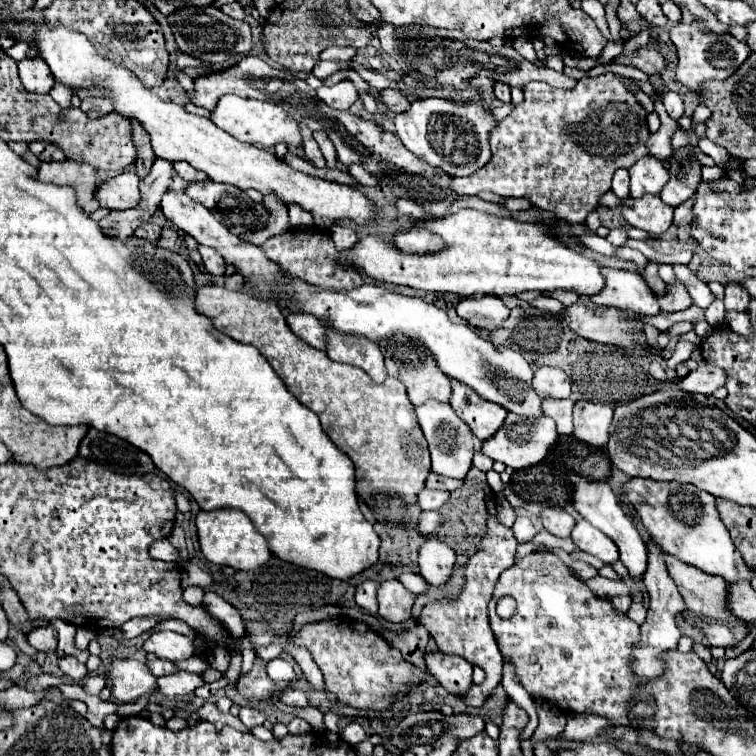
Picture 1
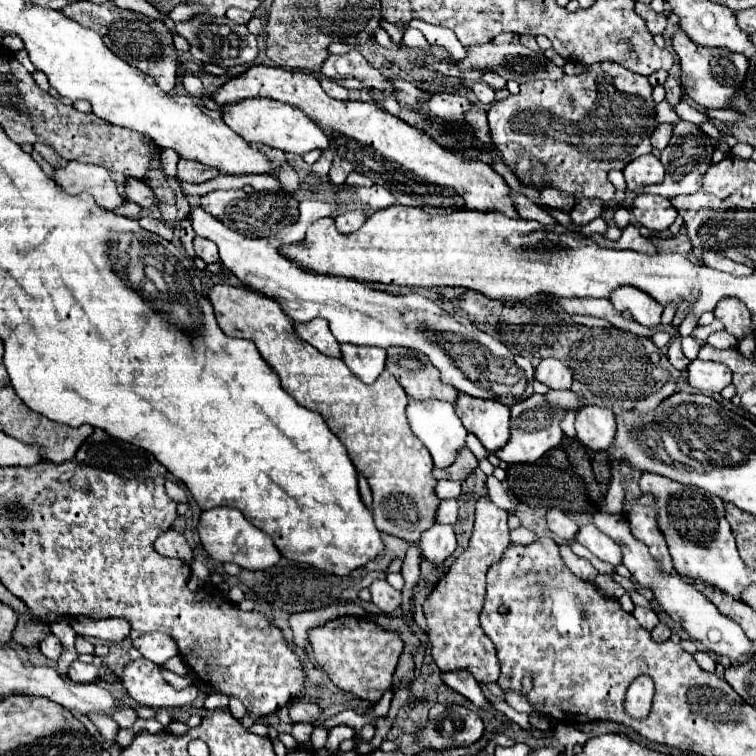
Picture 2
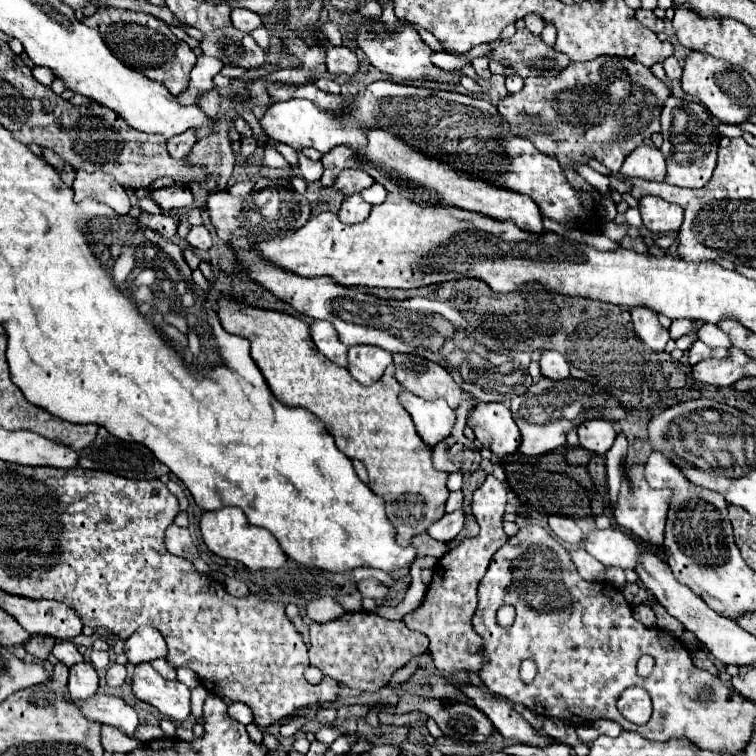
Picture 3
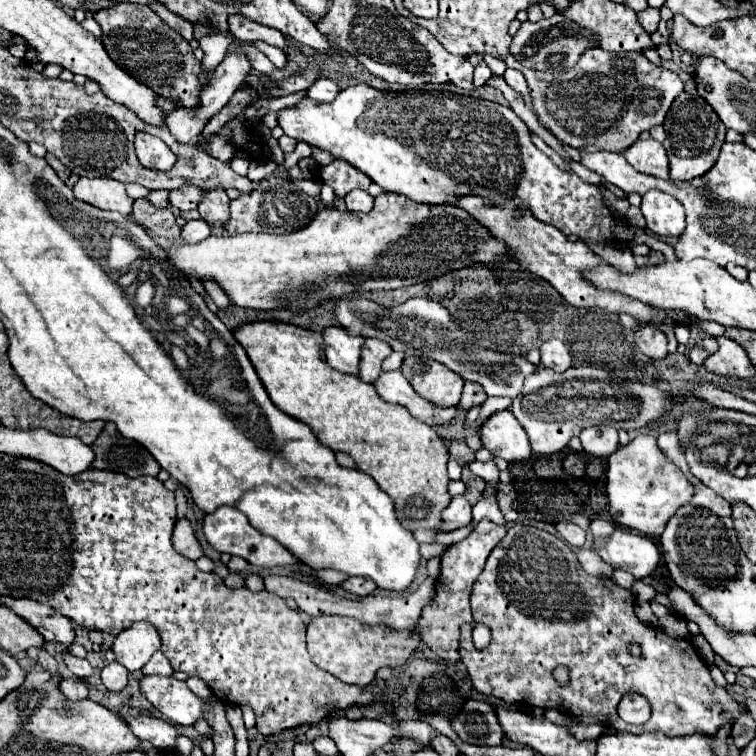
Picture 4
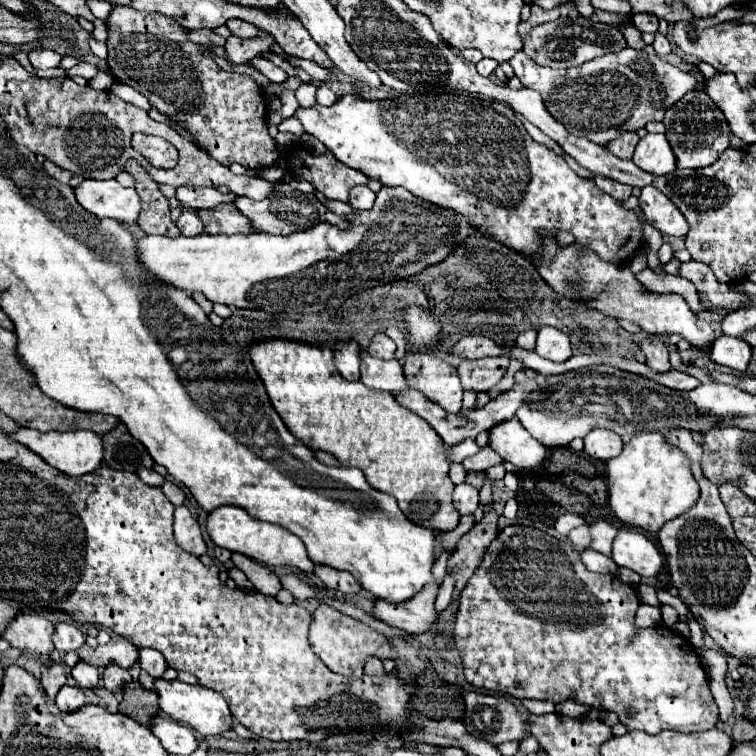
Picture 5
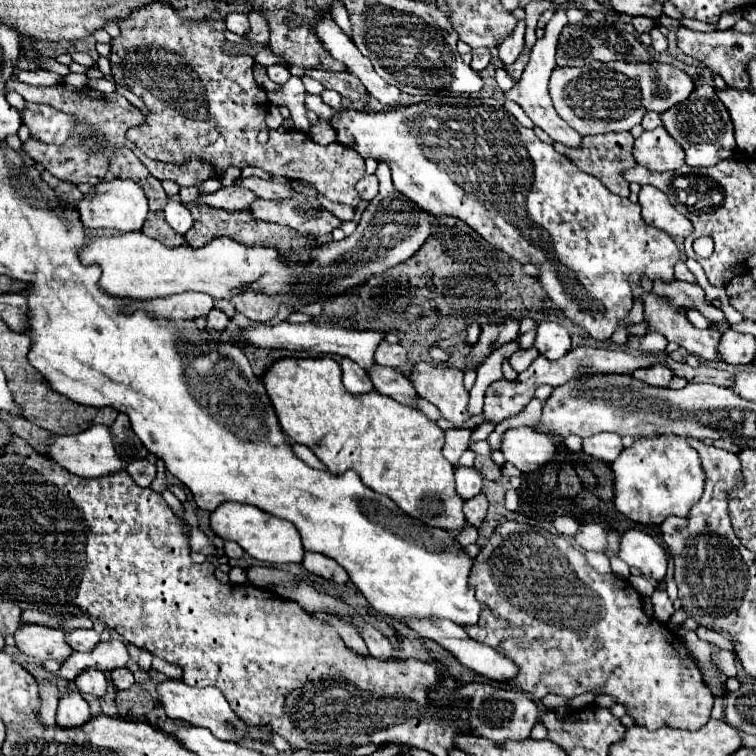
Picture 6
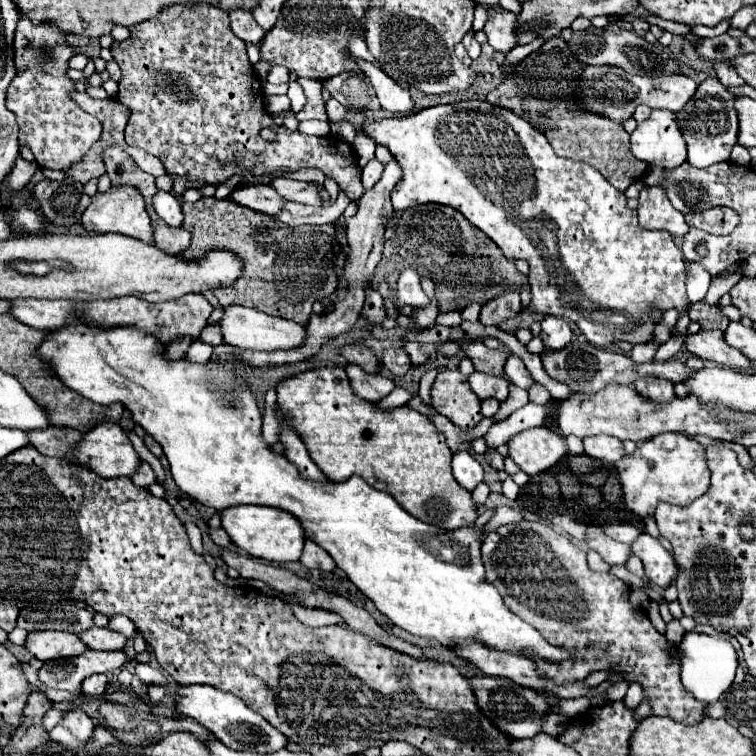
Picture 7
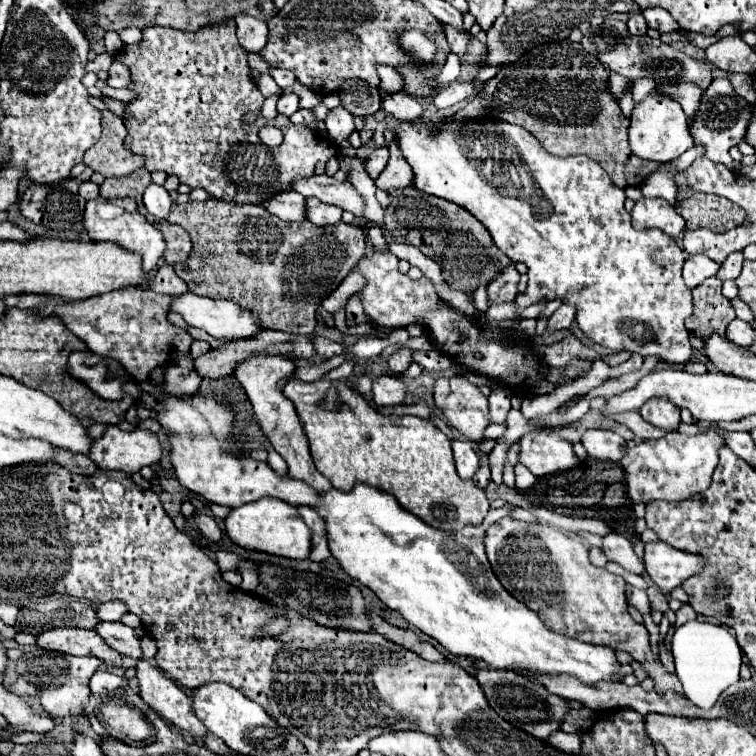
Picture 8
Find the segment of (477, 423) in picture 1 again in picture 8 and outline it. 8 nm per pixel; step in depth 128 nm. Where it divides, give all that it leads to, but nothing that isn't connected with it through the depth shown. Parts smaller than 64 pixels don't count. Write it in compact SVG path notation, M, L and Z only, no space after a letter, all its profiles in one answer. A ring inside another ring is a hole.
M530 432L520 440L520 464L524 464L534 476L572 470L578 462L572 444L556 434Z

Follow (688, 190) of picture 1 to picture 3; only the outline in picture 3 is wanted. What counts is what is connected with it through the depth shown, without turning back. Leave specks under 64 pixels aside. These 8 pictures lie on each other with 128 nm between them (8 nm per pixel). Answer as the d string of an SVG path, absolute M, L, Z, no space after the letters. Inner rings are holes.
M672 96L662 108L660 134L664 136L664 144L660 146L660 150L666 156L668 164L668 174L664 182L682 188L702 188L716 168L716 152L720 146L720 132L712 114L700 102Z

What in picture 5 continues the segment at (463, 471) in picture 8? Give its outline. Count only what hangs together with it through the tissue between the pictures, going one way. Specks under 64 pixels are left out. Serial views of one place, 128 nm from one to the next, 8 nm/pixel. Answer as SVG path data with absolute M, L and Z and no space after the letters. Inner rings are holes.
M462 482L454 490L454 504L460 514L474 514L478 508L478 490L468 482Z

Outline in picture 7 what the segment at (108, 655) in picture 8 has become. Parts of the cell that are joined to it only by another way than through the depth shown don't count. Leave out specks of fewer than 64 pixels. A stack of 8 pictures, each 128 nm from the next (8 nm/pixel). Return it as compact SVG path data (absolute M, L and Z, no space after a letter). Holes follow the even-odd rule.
M60 630L30 632L24 646L38 660L72 658L72 656L80 656L84 650L88 650L84 646L84 642L80 642L80 636L76 636L72 632L60 632Z

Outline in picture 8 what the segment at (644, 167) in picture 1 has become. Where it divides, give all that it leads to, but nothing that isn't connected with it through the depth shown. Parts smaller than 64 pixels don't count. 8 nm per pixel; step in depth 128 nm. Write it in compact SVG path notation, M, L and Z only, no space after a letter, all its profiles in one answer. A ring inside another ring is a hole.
M652 90L640 104L634 106L630 116L628 138L630 138L630 148L636 156L656 162L676 160L682 152L694 146L694 138L690 134L690 124L684 110L680 110L680 104L674 98L668 98L658 90Z

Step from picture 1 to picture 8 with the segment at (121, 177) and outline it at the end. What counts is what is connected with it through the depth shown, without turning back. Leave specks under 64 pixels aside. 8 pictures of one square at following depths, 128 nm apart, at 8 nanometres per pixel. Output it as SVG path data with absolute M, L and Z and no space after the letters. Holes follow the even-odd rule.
M294 190L270 198L268 202L264 202L264 208L286 222L306 220L306 198L302 194L296 194Z

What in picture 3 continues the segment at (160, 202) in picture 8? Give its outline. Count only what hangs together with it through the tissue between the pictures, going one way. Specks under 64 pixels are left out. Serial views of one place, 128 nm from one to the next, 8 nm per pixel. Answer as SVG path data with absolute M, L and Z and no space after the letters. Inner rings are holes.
M202 224L200 226L192 226L188 236L186 236L186 240L188 240L190 246L200 248L200 250L208 250L212 246L212 236L210 236L208 228L202 226Z

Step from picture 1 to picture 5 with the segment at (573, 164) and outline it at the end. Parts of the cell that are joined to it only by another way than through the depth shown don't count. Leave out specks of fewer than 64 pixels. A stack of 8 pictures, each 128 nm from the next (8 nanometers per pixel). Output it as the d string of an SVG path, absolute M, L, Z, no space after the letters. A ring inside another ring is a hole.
M626 48L620 54L606 54L582 66L554 70L542 68L524 52L516 52L510 60L522 86L538 90L548 112L562 122L572 134L584 136L596 144L606 144L622 132L644 128L650 120L662 120L664 112L676 104L686 92L694 90L696 78L660 60L656 54Z

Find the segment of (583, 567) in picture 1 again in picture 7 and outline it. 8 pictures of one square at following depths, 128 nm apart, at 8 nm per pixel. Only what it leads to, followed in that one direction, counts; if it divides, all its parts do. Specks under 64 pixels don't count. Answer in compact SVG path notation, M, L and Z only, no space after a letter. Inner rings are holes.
M588 550L588 566L590 566L592 570L596 570L596 572L608 572L608 568L610 568L610 564L606 564L606 562L600 558L600 554L596 554L594 550Z

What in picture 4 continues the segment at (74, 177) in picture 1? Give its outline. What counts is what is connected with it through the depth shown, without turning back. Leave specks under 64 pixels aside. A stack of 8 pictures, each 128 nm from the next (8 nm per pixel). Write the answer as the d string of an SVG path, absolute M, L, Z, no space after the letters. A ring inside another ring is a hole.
M80 178L72 190L74 190L74 196L78 200L82 200L86 204L92 204L100 210L116 210L122 216L132 214L132 198L126 194L126 188L124 188L122 182L116 182L112 178Z

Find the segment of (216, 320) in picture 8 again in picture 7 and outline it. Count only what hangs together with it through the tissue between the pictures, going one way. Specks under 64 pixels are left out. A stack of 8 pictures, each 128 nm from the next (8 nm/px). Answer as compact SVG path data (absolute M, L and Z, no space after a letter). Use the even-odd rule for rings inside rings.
M226 306L218 326L222 330L222 338L226 344L232 344L238 348L250 348L250 350L290 350L300 346L306 336L306 328L296 326L296 322L268 316L260 310L246 308L246 306Z

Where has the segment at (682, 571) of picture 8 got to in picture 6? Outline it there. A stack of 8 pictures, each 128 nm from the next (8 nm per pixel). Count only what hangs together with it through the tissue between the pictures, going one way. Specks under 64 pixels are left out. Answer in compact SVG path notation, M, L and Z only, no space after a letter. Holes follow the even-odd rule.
M628 530L620 540L620 558L628 566L636 566L644 576L662 582L668 560L664 548L646 532Z

